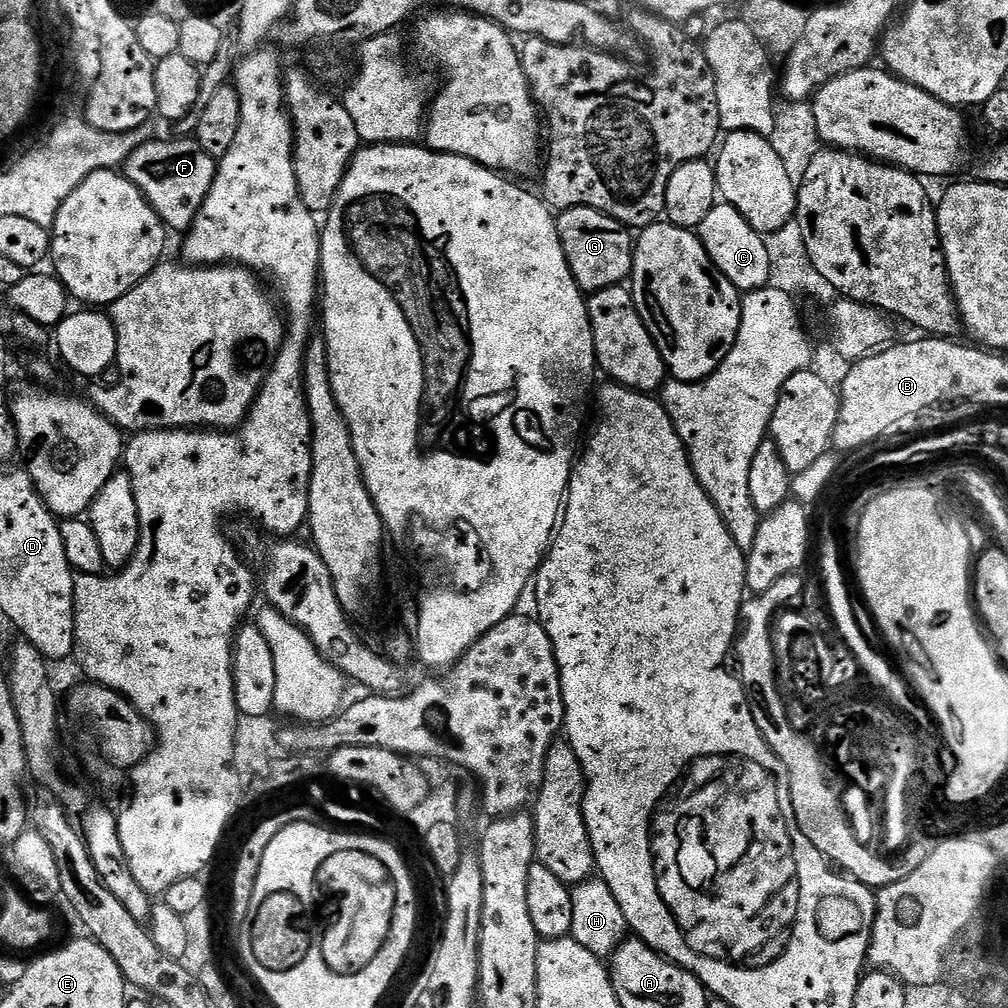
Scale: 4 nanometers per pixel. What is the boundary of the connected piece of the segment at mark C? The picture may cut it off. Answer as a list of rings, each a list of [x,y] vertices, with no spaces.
[[[718,202],[701,222],[698,235],[708,251],[713,268],[725,276],[742,294],[769,287],[770,254],[766,254],[766,239],[756,232],[734,206]]]

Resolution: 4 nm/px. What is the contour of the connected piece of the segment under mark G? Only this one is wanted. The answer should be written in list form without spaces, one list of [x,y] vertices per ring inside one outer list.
[[[566,208],[556,216],[556,229],[570,266],[570,274],[574,274],[574,282],[581,292],[591,294],[615,288],[631,277],[634,236],[613,216],[593,208]]]

